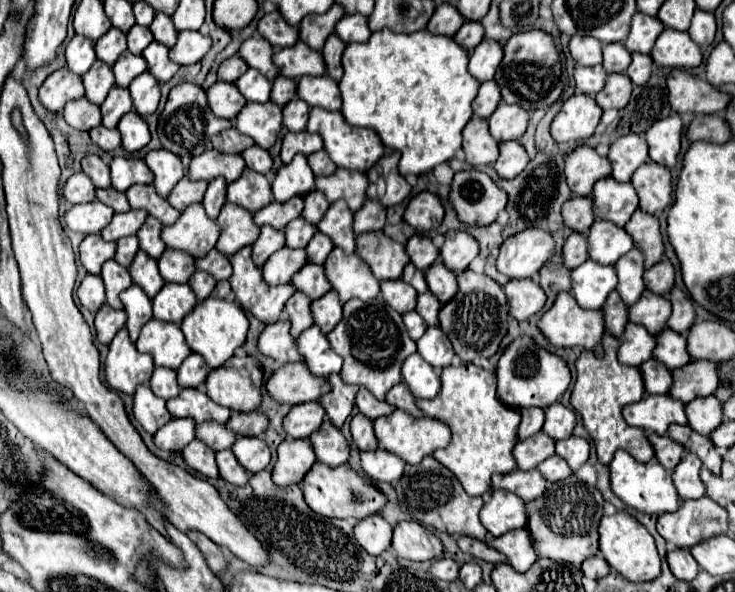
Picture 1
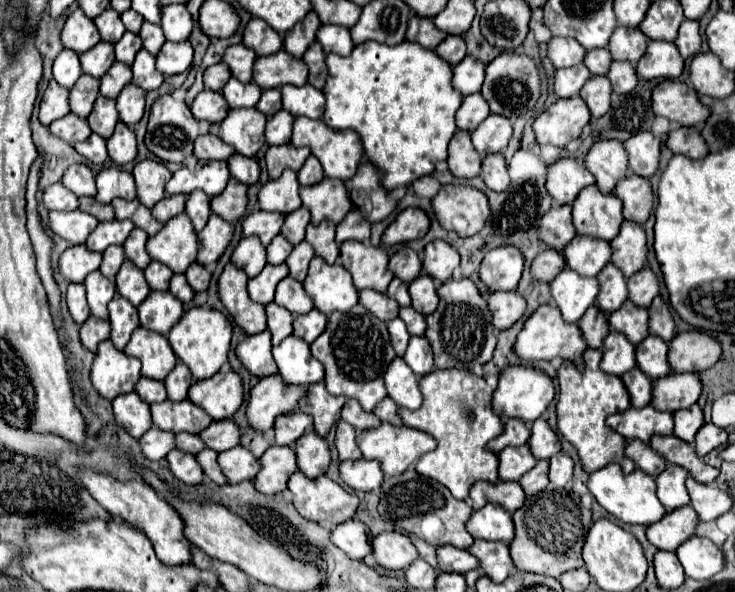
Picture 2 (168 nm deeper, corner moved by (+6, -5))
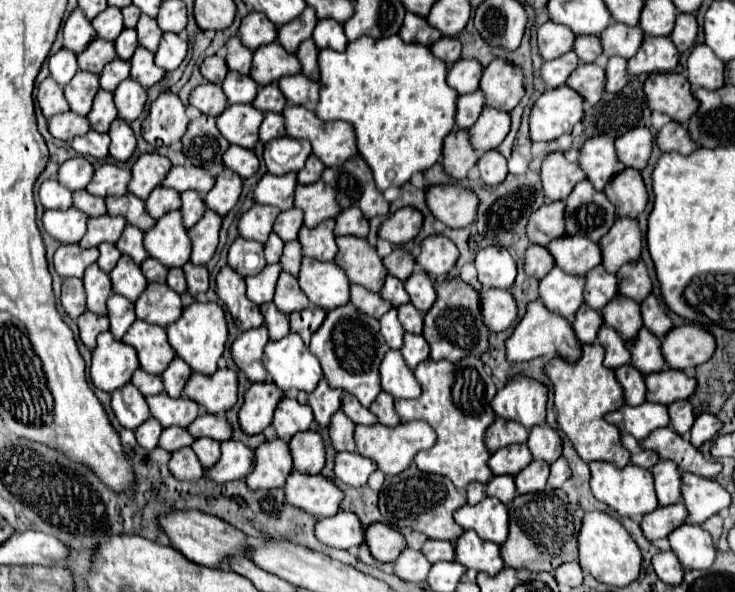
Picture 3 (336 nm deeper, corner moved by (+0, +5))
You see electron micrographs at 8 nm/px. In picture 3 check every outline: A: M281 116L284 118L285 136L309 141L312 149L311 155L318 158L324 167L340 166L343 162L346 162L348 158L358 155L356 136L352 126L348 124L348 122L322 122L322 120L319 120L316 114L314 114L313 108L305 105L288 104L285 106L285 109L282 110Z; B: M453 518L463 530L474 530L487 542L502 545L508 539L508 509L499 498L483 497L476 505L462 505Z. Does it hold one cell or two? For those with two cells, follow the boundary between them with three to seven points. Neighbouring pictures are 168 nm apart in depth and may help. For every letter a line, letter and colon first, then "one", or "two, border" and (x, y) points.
A: one
B: one

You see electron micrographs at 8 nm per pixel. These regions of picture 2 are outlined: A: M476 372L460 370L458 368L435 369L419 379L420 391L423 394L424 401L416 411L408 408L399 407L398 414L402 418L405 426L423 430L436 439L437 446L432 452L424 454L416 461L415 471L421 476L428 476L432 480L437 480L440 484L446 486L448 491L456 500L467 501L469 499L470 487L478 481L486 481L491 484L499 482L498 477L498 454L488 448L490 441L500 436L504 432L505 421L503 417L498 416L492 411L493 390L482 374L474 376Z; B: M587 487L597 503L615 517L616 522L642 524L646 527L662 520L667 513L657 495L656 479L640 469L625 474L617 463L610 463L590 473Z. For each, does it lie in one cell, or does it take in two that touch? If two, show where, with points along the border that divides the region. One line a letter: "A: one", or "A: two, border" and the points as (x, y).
A: one
B: one

